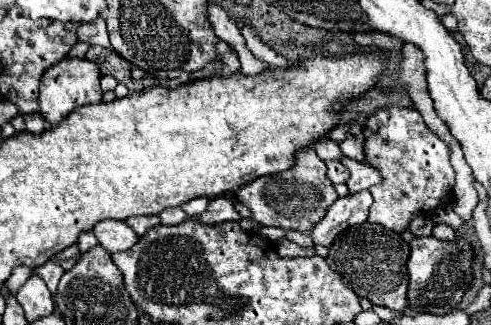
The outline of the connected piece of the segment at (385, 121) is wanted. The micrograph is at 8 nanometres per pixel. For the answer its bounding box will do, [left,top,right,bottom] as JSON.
[364,107,454,231]

